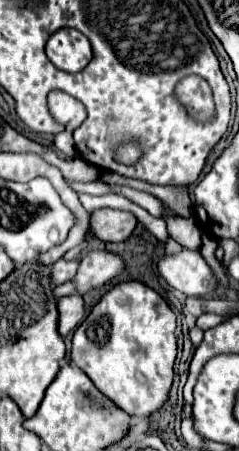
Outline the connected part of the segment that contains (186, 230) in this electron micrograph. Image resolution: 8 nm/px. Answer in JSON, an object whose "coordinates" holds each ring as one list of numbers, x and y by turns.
{"coordinates":[[166,218,170,236,180,242,188,250,200,250,202,246,202,230,196,222,196,218]]}

